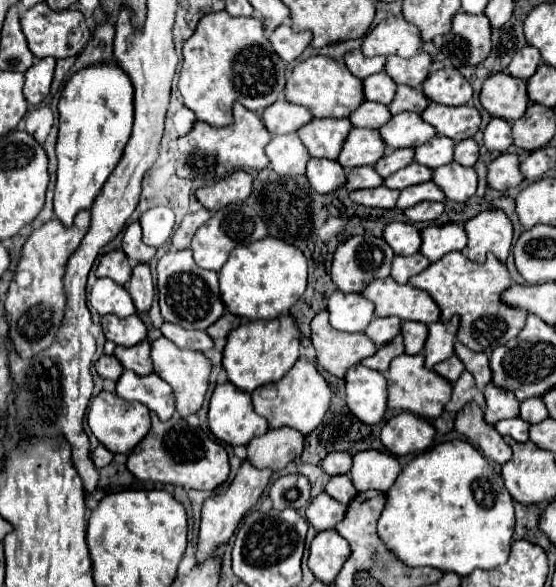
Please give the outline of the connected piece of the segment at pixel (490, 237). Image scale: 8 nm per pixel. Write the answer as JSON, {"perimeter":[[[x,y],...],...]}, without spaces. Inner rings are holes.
{"perimeter":[[[482,211],[466,221],[468,247],[466,257],[480,263],[492,251],[500,261],[506,261],[512,247],[512,221],[504,211]]]}

